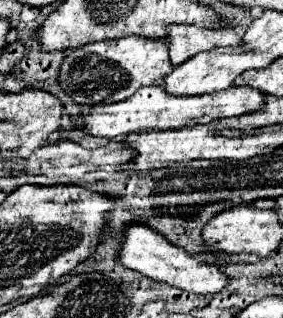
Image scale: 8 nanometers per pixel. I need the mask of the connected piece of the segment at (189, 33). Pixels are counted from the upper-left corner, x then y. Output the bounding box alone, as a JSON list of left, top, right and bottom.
[168,25,242,67]

